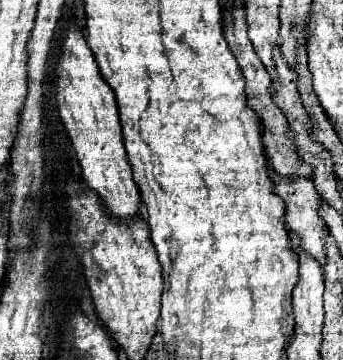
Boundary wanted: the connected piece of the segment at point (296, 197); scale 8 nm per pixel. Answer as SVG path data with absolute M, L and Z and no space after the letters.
M269 167L269 173L271 173L271 179L275 183L275 191L277 195L283 197L285 205L287 205L287 213L285 213L285 221L287 221L287 227L301 239L301 247L305 253L309 253L311 257L315 257L315 261L319 263L321 269L325 269L325 261L327 261L327 255L325 255L325 237L327 237L327 223L323 221L323 217L319 215L319 209L321 209L321 197L313 185L311 179L297 179L297 181L289 181L289 177L279 177L271 167Z

